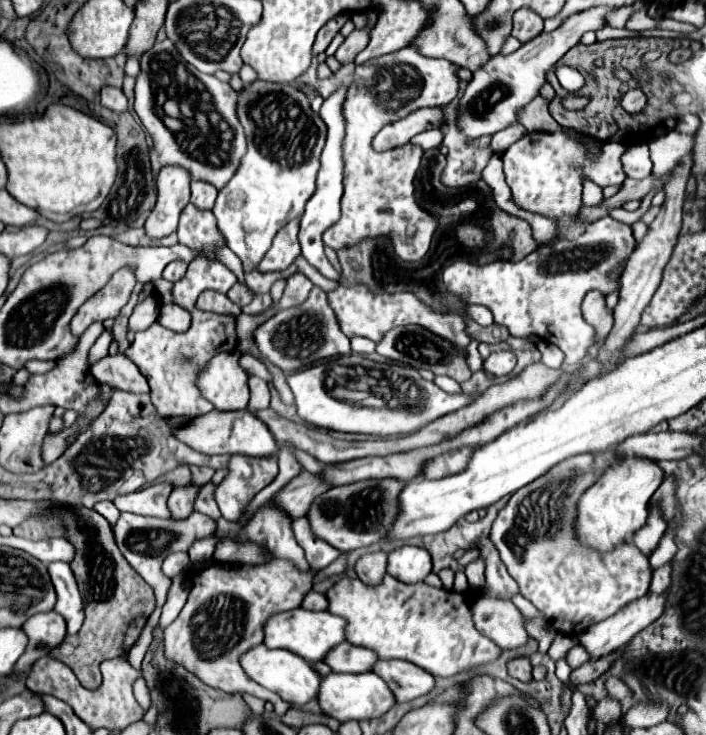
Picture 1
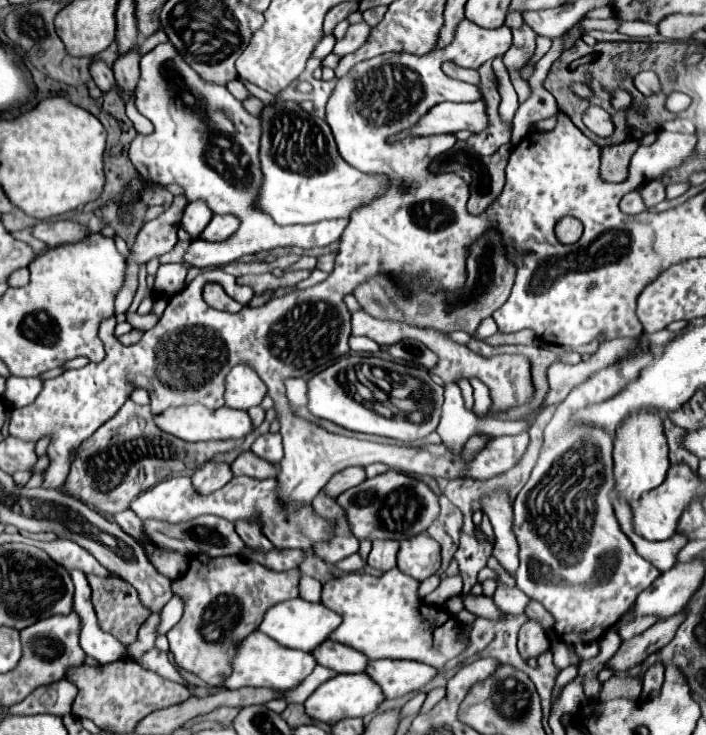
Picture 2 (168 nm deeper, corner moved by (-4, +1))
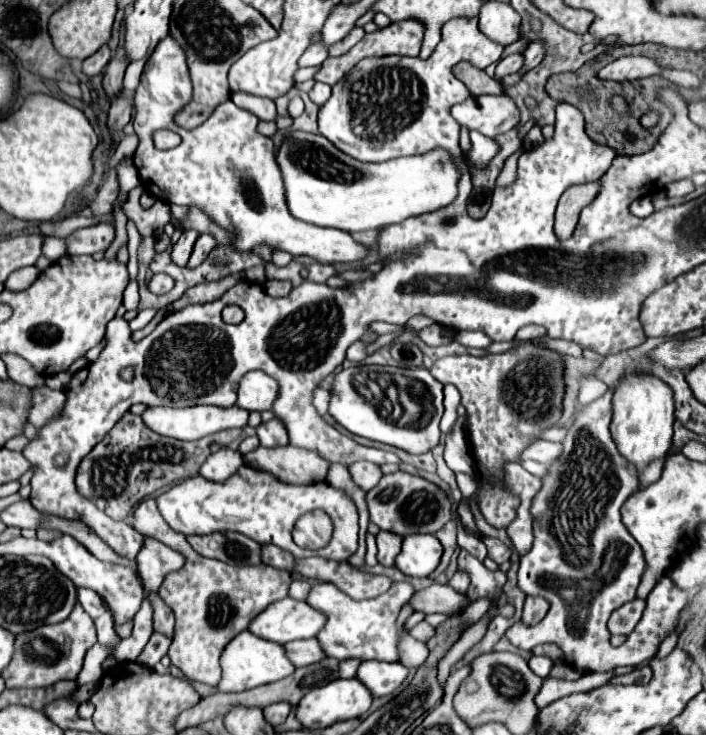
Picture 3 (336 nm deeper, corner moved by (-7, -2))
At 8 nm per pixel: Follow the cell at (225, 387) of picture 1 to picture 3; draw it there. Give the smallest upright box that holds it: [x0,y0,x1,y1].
[238,371,278,411]

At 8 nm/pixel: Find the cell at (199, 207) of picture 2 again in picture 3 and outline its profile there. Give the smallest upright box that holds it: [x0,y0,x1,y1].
[170,229,200,267]

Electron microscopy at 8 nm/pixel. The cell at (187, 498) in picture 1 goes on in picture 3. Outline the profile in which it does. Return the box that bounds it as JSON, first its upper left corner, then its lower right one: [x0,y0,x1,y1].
[200,447,244,481]

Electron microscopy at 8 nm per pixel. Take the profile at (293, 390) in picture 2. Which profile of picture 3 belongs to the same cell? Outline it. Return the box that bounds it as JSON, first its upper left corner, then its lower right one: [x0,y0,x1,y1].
[314,380,330,417]

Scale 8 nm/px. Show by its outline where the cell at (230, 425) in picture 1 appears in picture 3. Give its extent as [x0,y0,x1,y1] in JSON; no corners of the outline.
[142,405,248,441]

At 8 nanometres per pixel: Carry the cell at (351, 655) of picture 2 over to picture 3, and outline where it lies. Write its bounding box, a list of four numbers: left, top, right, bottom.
[284,639,326,667]

